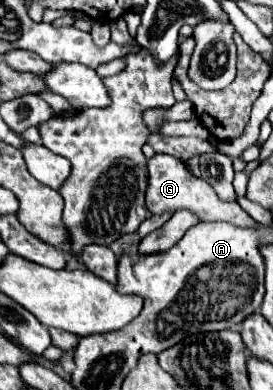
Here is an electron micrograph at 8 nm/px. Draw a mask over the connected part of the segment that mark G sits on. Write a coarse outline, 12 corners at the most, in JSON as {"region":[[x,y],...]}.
{"region":[[167,154],[147,161],[151,214],[191,210],[203,222],[255,226],[237,202]]}

